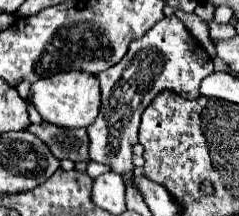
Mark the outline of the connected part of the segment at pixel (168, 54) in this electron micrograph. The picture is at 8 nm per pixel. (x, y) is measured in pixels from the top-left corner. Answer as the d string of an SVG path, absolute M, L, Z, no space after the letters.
M168 16L160 22L156 22L142 38L130 42L130 48L126 56L112 66L110 70L104 70L98 74L100 86L102 86L102 106L98 118L88 126L90 136L90 158L94 162L110 162L112 172L130 176L132 172L132 146L138 142L138 126L140 126L140 114L146 110L146 106L152 102L152 98L162 90L174 90L182 98L198 98L200 96L200 82L212 74L212 58L210 54L194 40L194 36L186 30L186 26L176 18Z

